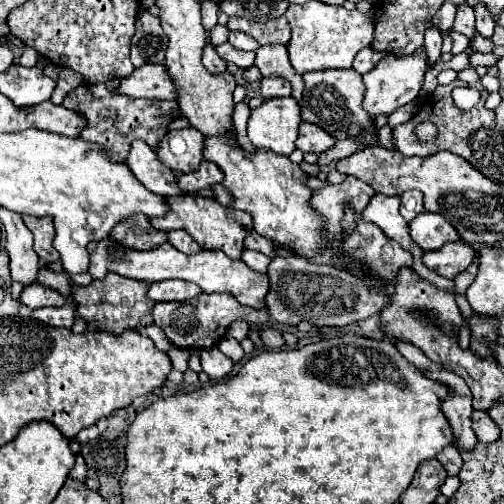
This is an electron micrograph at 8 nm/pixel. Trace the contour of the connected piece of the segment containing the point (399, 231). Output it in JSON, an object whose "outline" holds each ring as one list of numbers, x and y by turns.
{"outline":[[374,194,372,202,362,210,364,222,376,224,390,240,398,242,404,250,408,250,414,258,414,270,422,274,426,268,422,264,422,254,424,250,416,246,408,234,408,222,400,216,400,198,398,196,384,196,384,194]]}

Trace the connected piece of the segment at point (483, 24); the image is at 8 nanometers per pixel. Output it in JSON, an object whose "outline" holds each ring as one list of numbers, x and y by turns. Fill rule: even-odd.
{"outline":[[476,4,474,12,476,12,476,30,482,32,484,38,490,38,494,34,496,22,490,18,490,12,488,12,486,4]]}

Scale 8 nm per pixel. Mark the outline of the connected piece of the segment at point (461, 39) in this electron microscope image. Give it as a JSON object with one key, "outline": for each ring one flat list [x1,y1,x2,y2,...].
{"outline":[[450,30,450,38,452,38,452,52,454,54,460,54,460,52,464,52,468,48,470,40,464,34,460,34,456,30]]}

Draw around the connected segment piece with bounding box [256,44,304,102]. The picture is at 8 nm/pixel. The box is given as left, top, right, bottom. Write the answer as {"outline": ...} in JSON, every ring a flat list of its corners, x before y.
{"outline":[[264,44,258,46,256,50,256,66,260,68,262,76,280,76,292,84,292,98,302,100,302,90,304,90,304,80,300,74,290,64,288,52,284,44]]}

